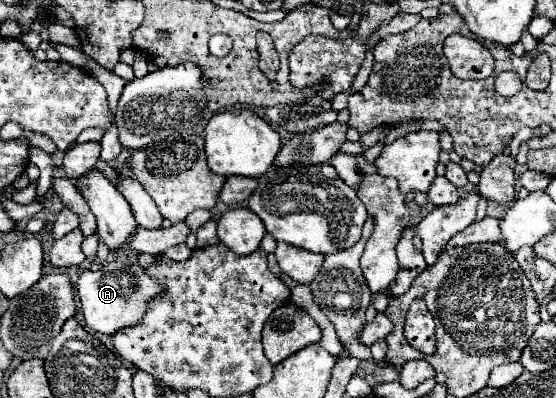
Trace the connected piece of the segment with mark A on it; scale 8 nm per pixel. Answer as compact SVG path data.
M117 259L105 263L103 269L83 271L77 279L75 291L81 299L81 309L85 315L87 329L113 335L117 333L117 329L137 325L137 321L141 321L141 317L145 315L149 301L153 297L161 297L165 293L165 287L153 281L153 277L149 277L143 267L131 263L129 259Z

